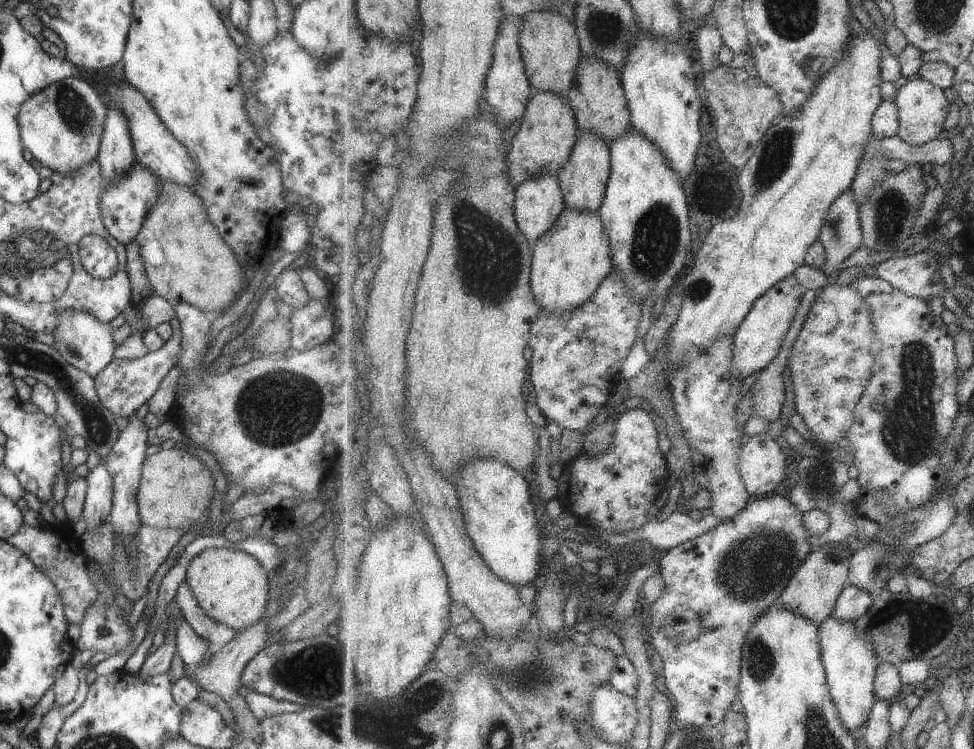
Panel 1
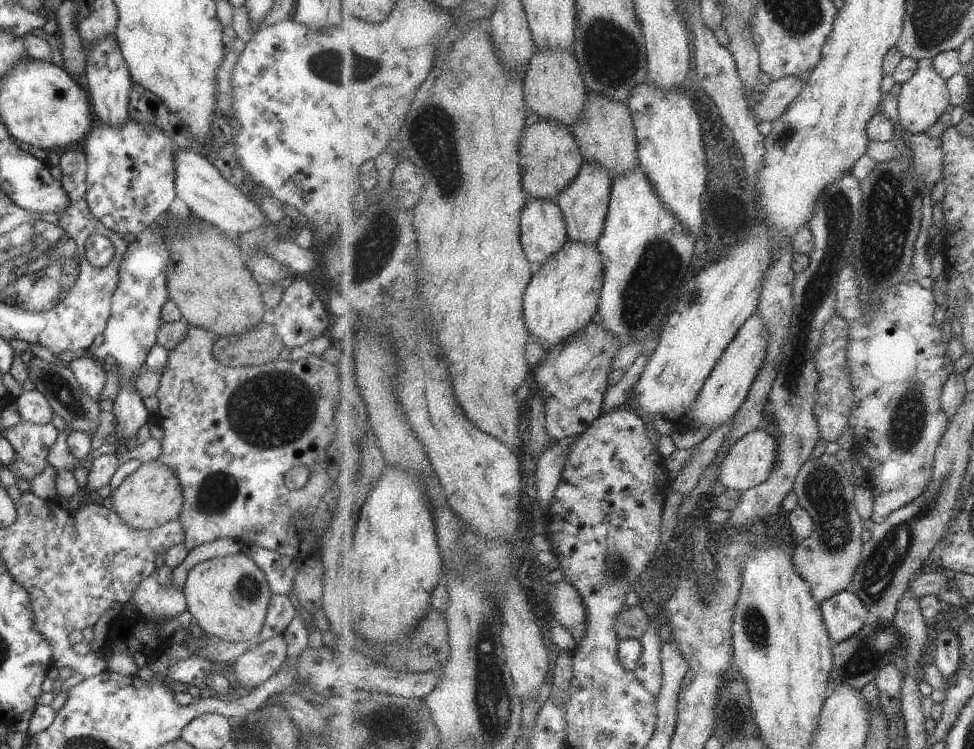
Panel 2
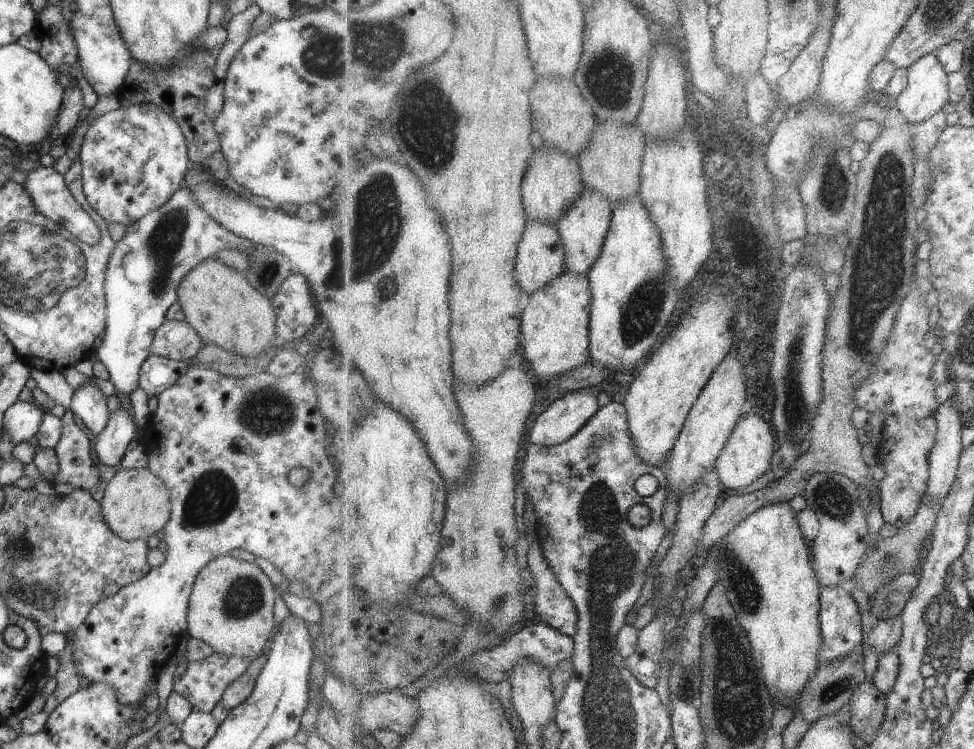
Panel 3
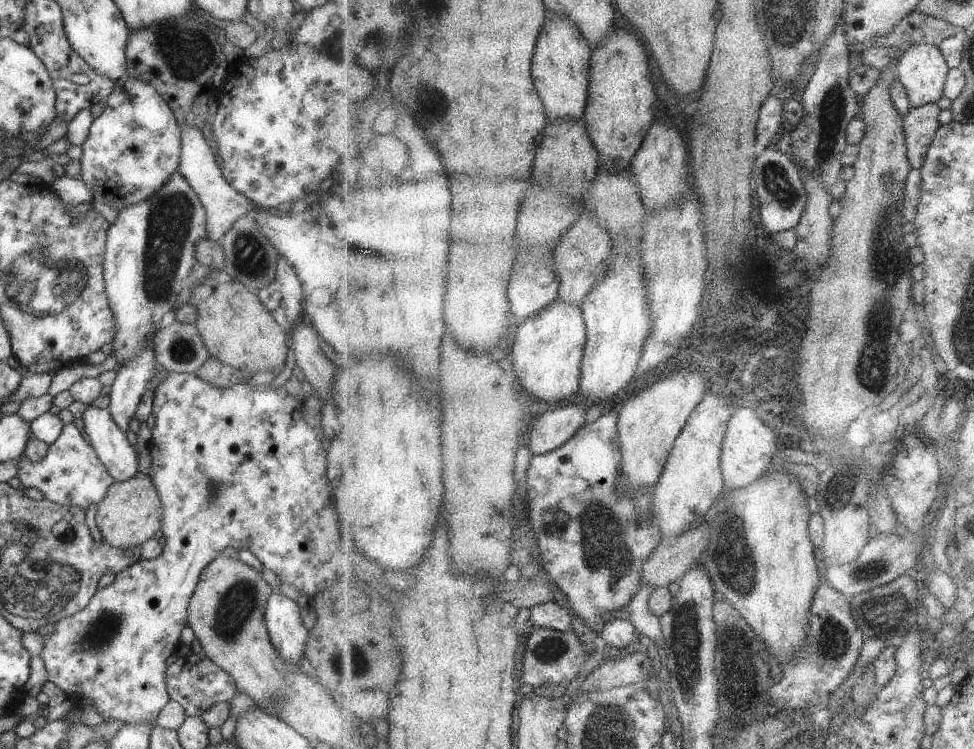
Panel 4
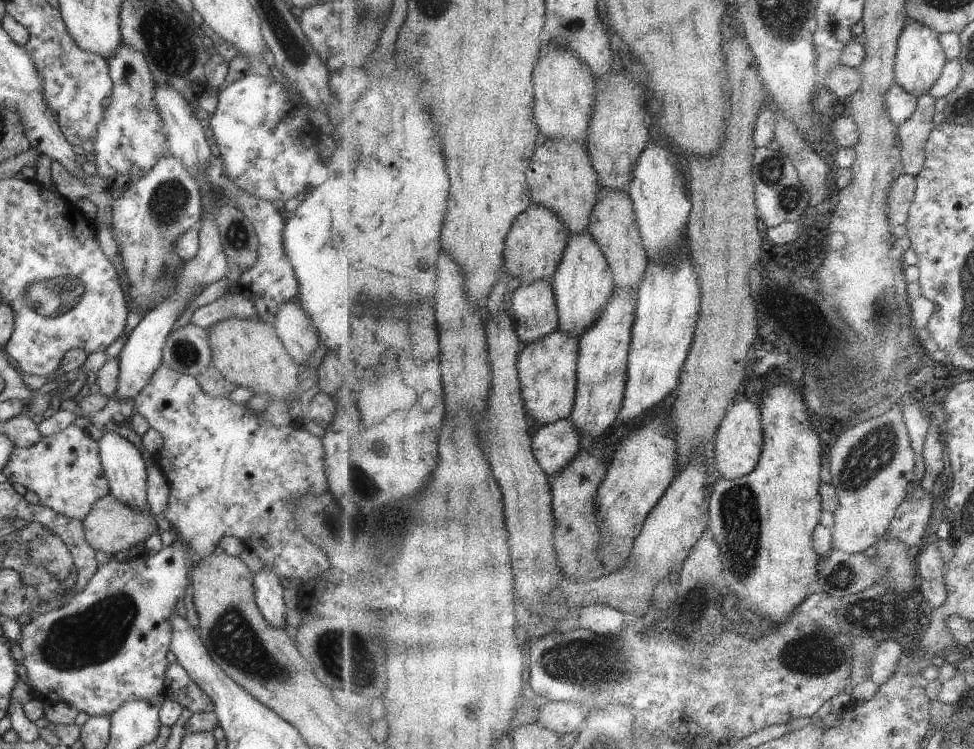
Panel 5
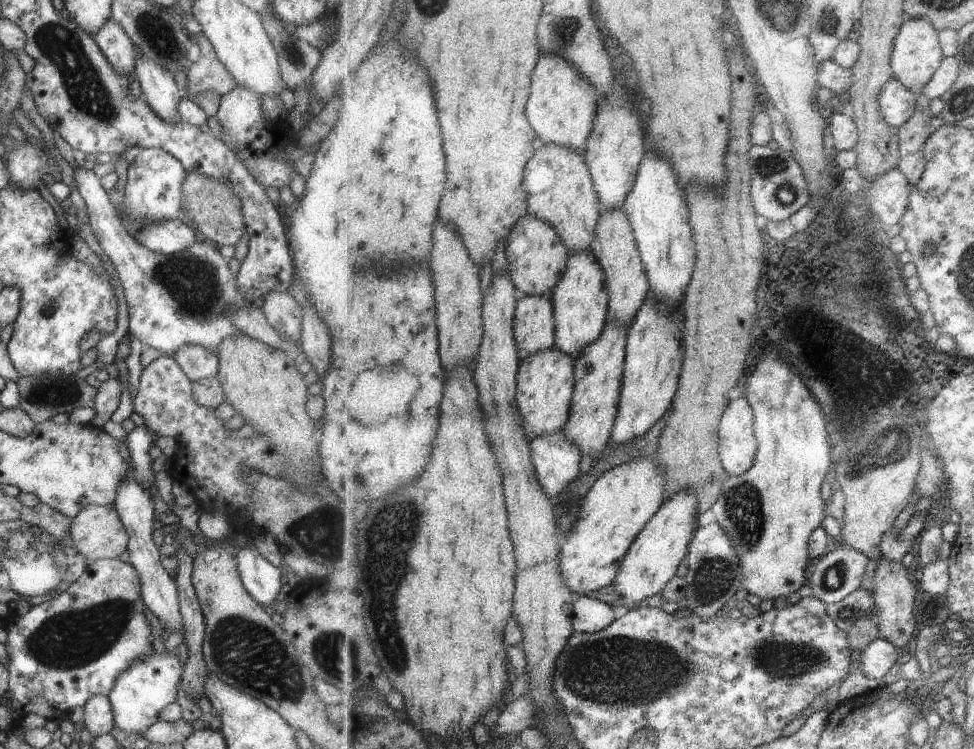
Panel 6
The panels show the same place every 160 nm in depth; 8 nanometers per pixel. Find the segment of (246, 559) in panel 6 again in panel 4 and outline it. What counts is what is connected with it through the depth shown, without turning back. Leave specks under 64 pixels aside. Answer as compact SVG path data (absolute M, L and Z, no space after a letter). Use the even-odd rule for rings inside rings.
M277 591L271 592L265 600L263 622L269 640L285 662L299 664L304 658L307 630L301 625L300 607L295 601L287 599Z

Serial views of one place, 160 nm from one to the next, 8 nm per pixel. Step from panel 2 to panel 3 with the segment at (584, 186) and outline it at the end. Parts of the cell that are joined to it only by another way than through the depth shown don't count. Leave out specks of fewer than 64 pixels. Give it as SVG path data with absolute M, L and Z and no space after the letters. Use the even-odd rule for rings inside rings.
M585 187L581 198L573 204L573 208L569 208L569 212L557 222L555 226L565 246L564 268L567 272L577 276L588 276L592 271L603 254L605 242L612 227L612 210L613 206L607 202L605 196Z

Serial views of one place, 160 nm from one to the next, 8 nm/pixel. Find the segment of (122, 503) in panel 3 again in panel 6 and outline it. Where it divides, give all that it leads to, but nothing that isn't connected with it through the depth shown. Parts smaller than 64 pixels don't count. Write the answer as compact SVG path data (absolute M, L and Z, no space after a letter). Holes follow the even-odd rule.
M91 504L77 512L71 518L68 538L86 564L98 559L120 558L128 544L123 524L111 504Z

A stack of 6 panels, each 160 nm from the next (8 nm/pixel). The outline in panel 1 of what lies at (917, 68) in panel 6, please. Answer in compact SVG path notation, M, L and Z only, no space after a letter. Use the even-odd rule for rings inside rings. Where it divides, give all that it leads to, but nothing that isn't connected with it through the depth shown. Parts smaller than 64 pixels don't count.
M911 78L900 87L895 101L900 112L900 131L898 135L901 140L911 146L924 145L944 135L944 122L948 119L951 106L949 93L923 78Z

